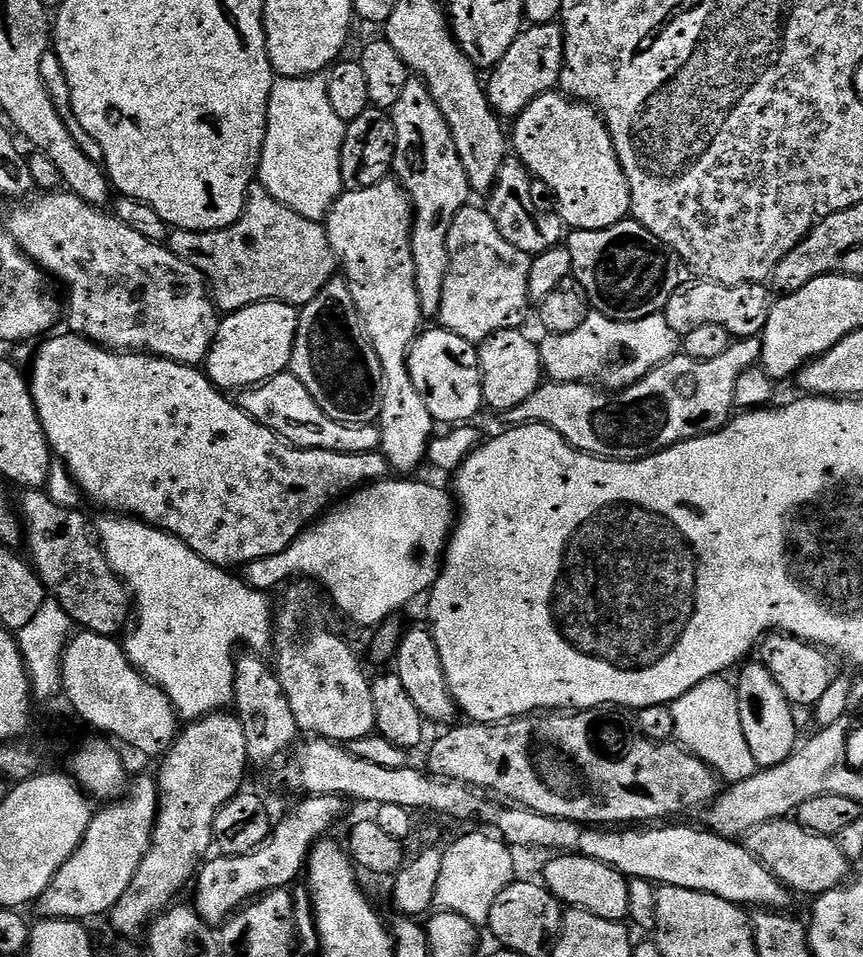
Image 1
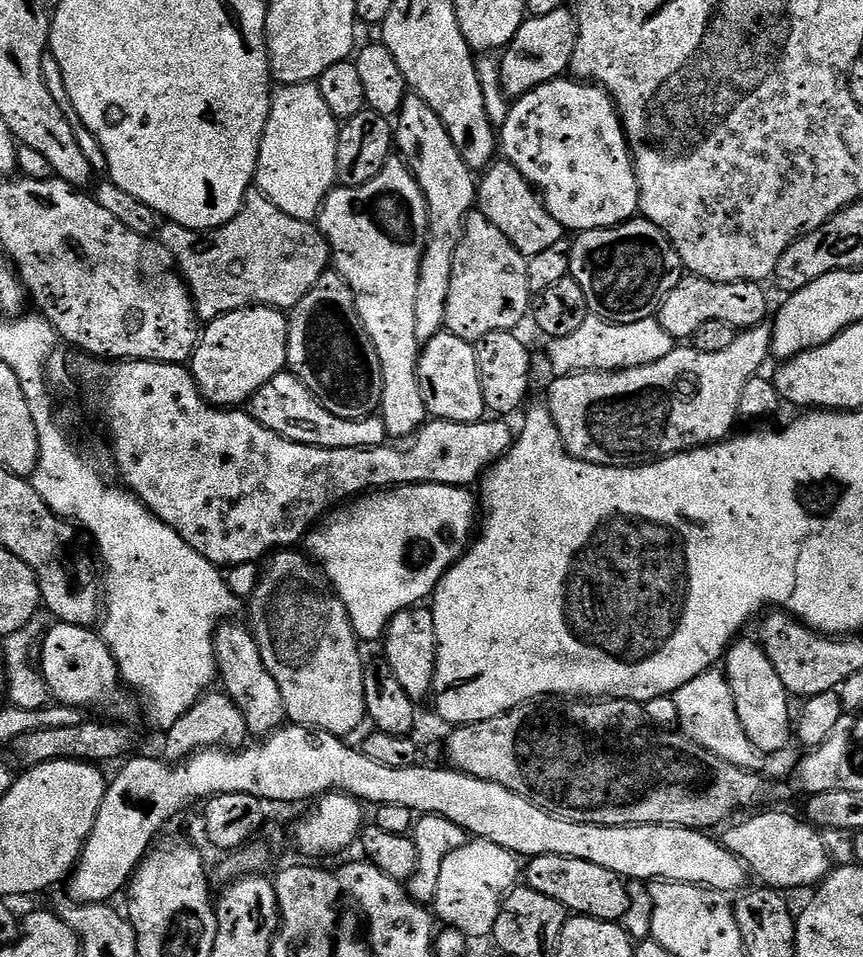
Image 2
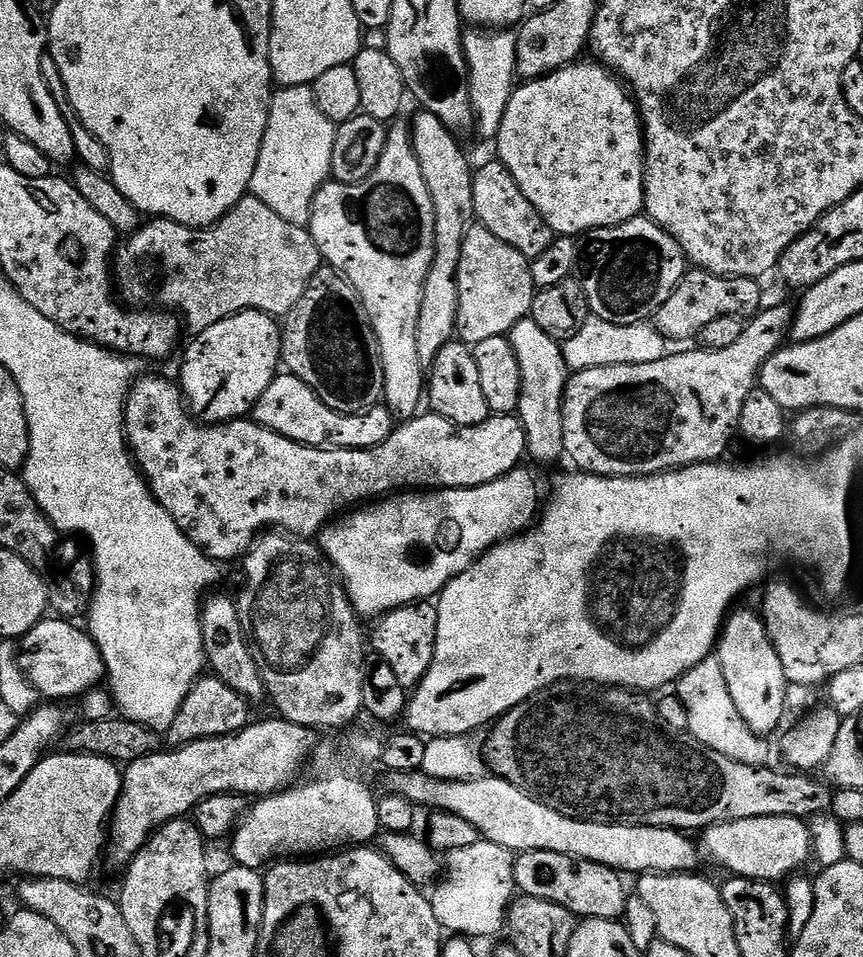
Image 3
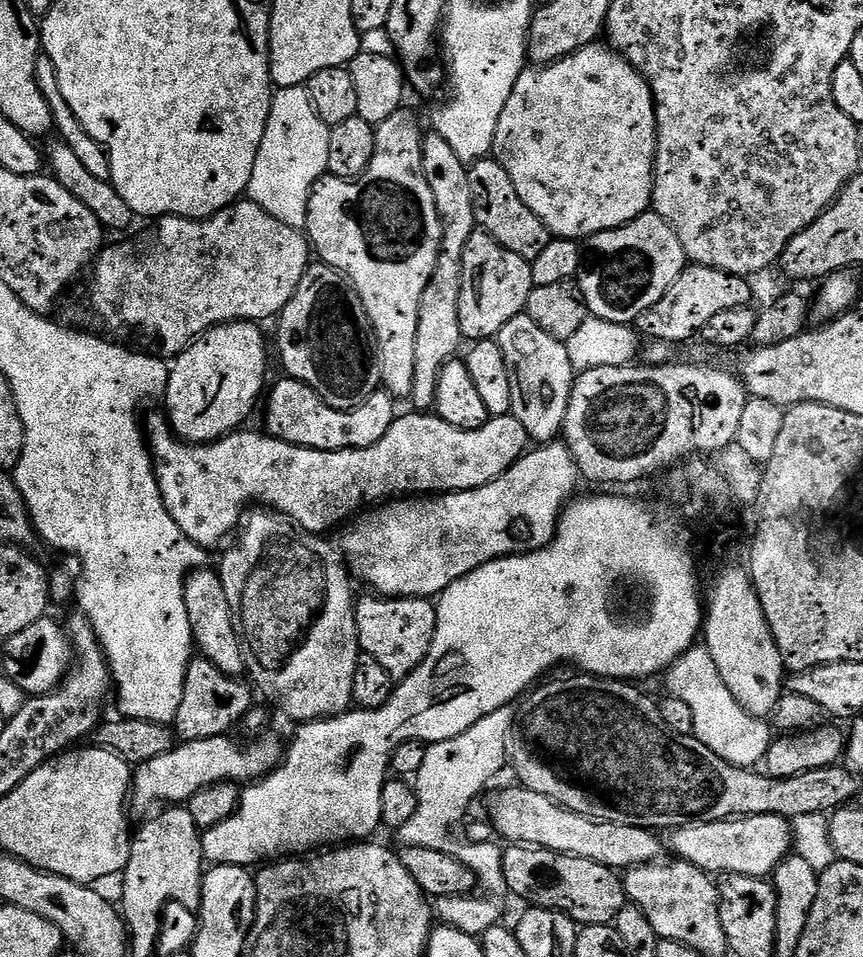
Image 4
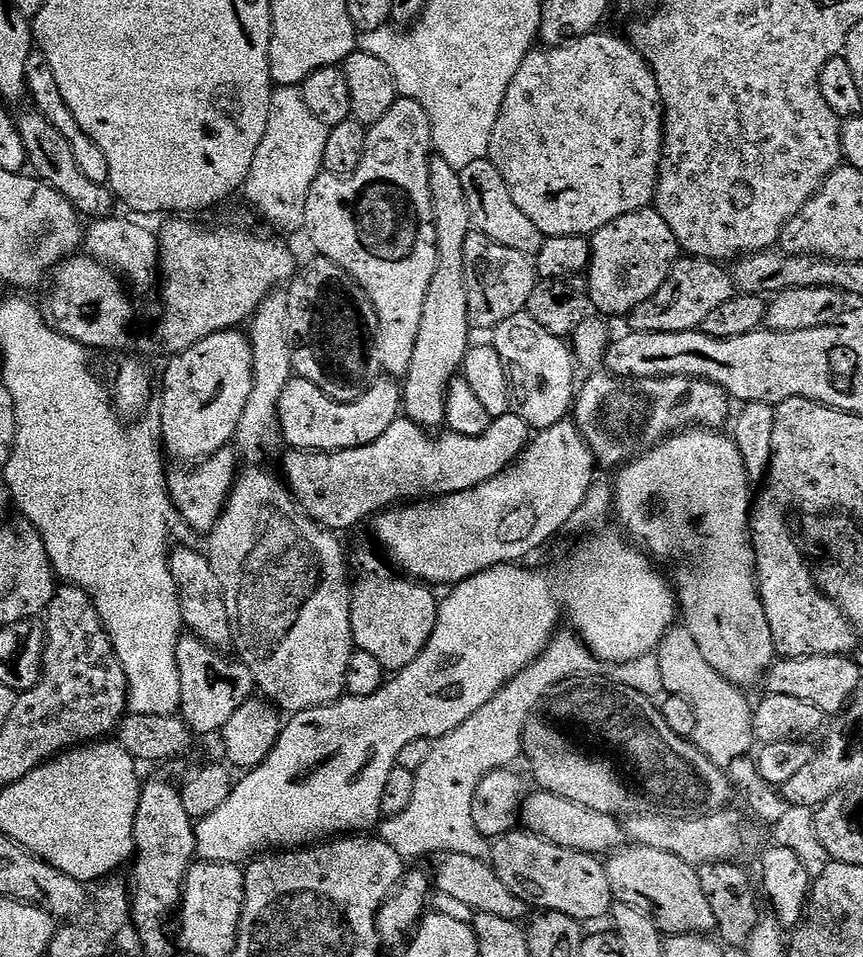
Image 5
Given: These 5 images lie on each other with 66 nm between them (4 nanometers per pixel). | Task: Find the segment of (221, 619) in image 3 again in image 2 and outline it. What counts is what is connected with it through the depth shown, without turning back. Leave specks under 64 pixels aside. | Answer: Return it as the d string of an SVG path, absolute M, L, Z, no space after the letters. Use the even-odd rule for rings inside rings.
M225 622L216 627L214 634L214 654L218 680L223 691L242 710L246 718L246 726L253 737L263 738L271 732L285 727L284 703L282 692L278 690L278 682L266 670L266 662L262 662L262 654L258 650L258 642L252 635L249 625Z

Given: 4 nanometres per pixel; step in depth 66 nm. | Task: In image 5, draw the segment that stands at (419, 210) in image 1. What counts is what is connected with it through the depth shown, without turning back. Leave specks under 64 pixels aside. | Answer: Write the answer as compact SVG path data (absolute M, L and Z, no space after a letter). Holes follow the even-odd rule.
M433 155L428 165L430 166L432 209L436 223L436 269L434 278L430 278L430 290L426 290L426 306L422 306L422 326L418 326L418 343L414 345L414 358L410 362L410 370L402 378L402 412L419 428L433 430L432 428L443 429L445 427L448 387L463 369L464 359L470 347L464 251L466 250L466 238L474 229L470 206L466 206L466 190L462 190L462 178L459 171L452 168L450 162L446 162L438 155Z

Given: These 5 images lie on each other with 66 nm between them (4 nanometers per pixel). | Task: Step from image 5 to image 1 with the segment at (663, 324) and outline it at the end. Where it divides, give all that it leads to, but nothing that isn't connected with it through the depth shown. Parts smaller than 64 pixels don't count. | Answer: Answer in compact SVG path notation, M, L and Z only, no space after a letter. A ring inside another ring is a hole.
M688 278L676 285L662 314L666 322L670 322L670 330L674 330L680 338L690 334L690 330L695 330L697 326L717 325L730 330L733 338L750 340L759 337L766 322L770 322L773 303L774 292L767 283L722 286L718 282Z

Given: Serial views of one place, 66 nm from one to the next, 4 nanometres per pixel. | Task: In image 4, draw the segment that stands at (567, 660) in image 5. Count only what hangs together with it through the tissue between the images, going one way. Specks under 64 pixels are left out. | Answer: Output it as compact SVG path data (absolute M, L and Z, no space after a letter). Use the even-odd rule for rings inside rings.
M511 707L494 710L494 714L486 714L470 730L458 734L458 738L450 738L446 742L430 744L426 747L426 758L422 758L422 770L418 770L414 777L414 787L418 798L418 813L424 816L424 828L428 833L422 837L424 847L430 850L442 850L451 852L458 862L462 862L474 873L477 883L486 891L492 894L504 894L507 889L504 876L504 853L500 846L496 846L495 841L473 844L462 842L459 844L454 837L448 836L448 827L456 824L464 816L464 811L472 804L472 799L499 774L504 768L504 763L510 760L510 737L514 732L514 712Z

